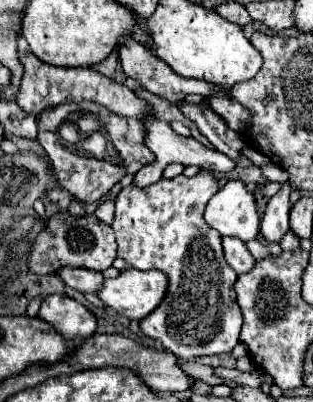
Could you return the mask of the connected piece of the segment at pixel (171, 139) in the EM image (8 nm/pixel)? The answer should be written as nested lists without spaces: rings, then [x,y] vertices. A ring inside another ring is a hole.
[[[148,118],[144,122],[146,126],[146,146],[150,146],[150,150],[156,154],[156,162],[152,166],[146,166],[142,168],[136,176],[134,176],[134,186],[150,186],[154,184],[156,180],[160,180],[162,176],[162,170],[168,166],[168,164],[182,164],[182,166],[198,166],[202,170],[210,170],[210,172],[232,172],[236,168],[234,160],[230,160],[228,156],[224,156],[222,152],[214,150],[214,148],[206,148],[204,144],[200,144],[198,140],[194,138],[184,138],[184,136],[178,136],[168,122],[162,122],[162,120],[156,120],[156,118]]]

